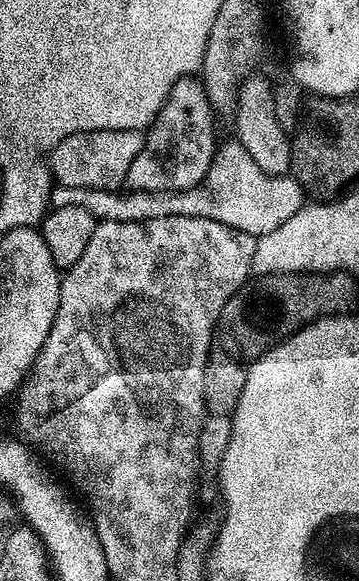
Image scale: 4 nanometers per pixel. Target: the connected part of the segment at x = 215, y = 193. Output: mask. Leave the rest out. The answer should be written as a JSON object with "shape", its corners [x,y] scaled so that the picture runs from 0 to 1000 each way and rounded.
{"shape":[[[643,243],[630,255],[621,251],[607,256],[577,301],[521,329],[304,329],[173,317],[153,324],[142,327],[142,351],[150,356],[223,353],[245,360],[245,367],[256,367],[273,380],[298,377],[396,384],[404,377],[521,370],[613,380],[646,394],[669,394],[710,408],[738,404],[755,391],[772,391],[788,377],[847,355],[847,330],[827,308],[805,299],[749,301],[724,291],[724,284],[713,284],[713,277],[660,243]]]}

